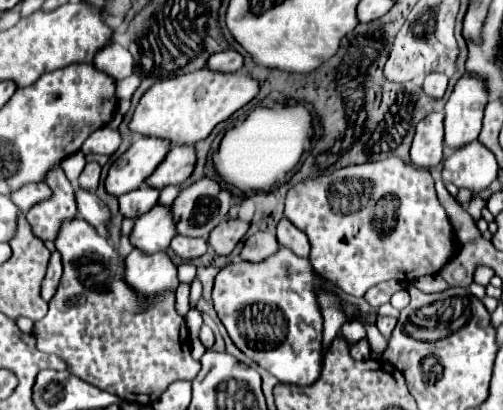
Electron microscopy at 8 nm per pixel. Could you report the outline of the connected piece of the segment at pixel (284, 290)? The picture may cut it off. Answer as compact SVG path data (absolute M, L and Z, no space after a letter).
M280 247L280 251L262 263L234 261L220 269L214 281L212 299L218 319L226 327L234 345L262 369L270 371L280 383L292 383L308 387L320 379L322 371L322 313L316 303L314 289L320 287L310 261L296 257L292 251Z

